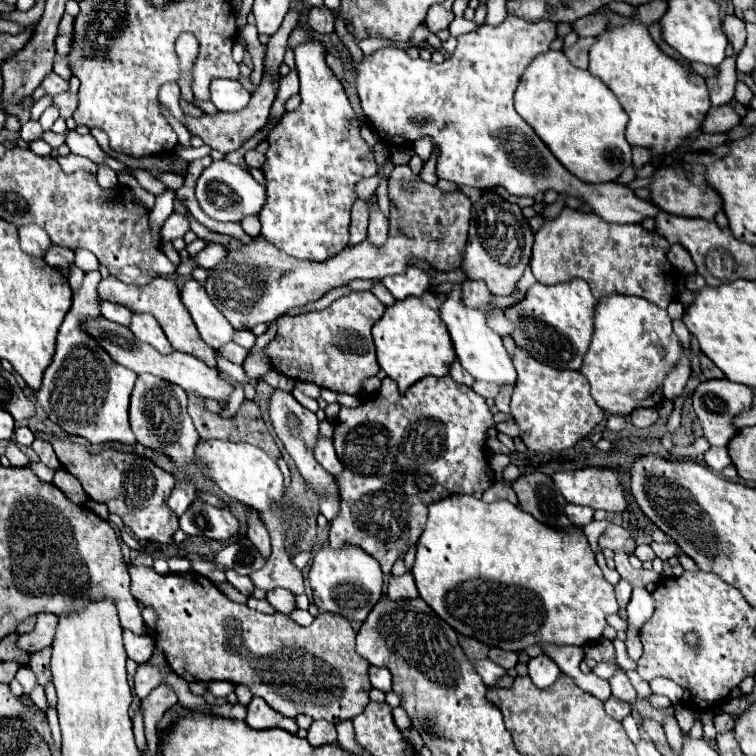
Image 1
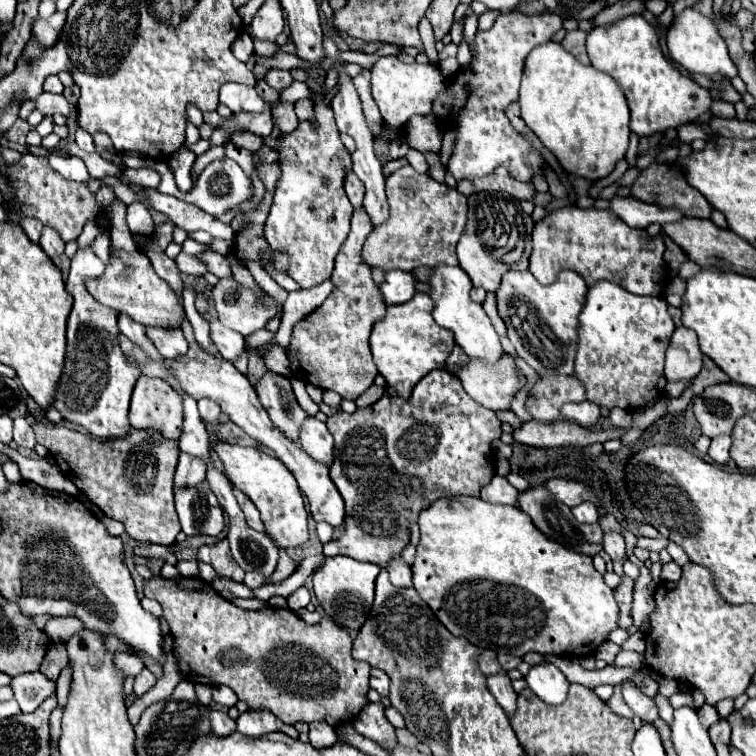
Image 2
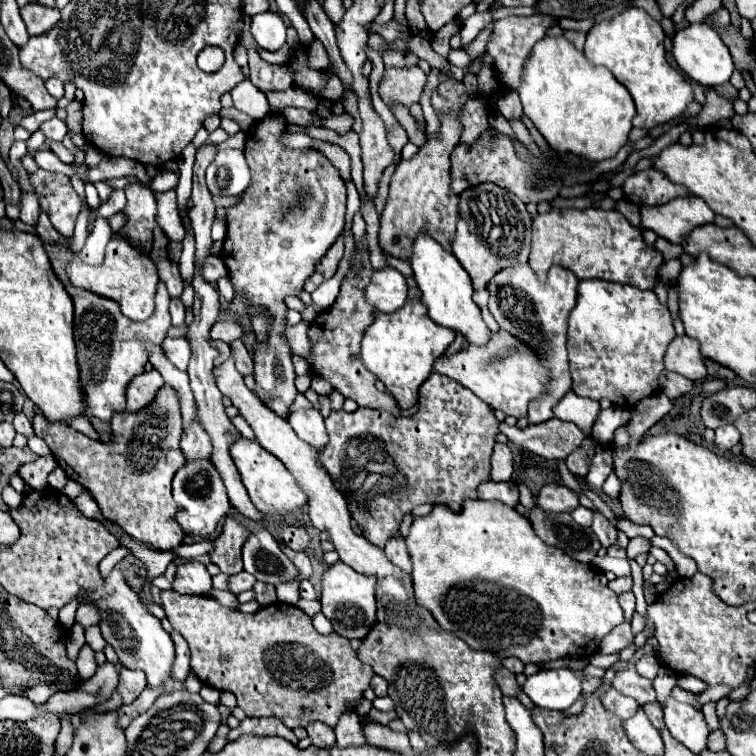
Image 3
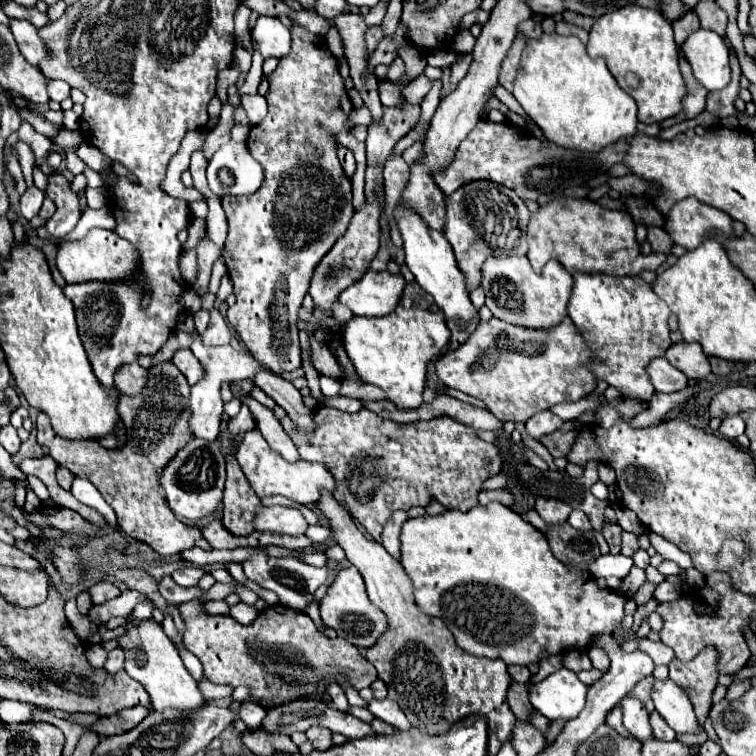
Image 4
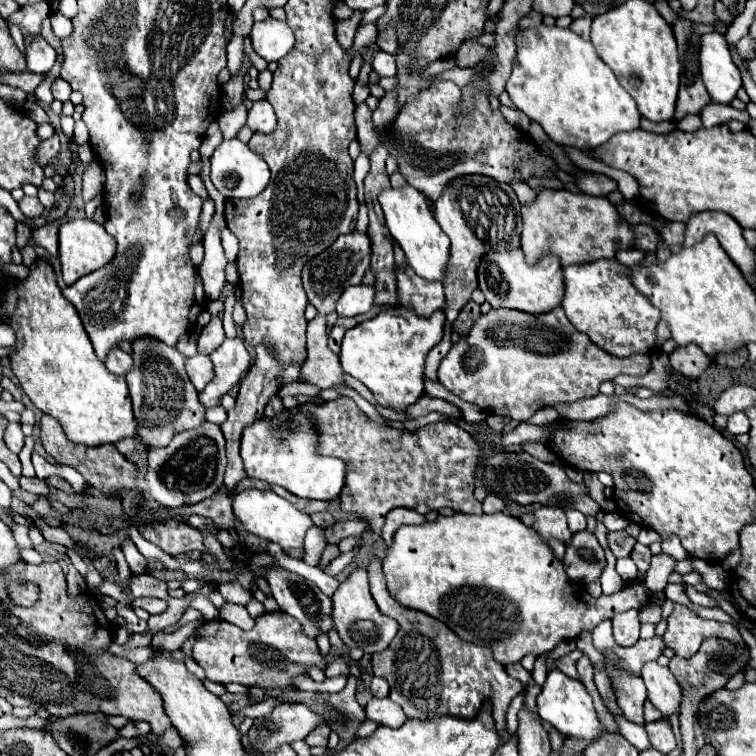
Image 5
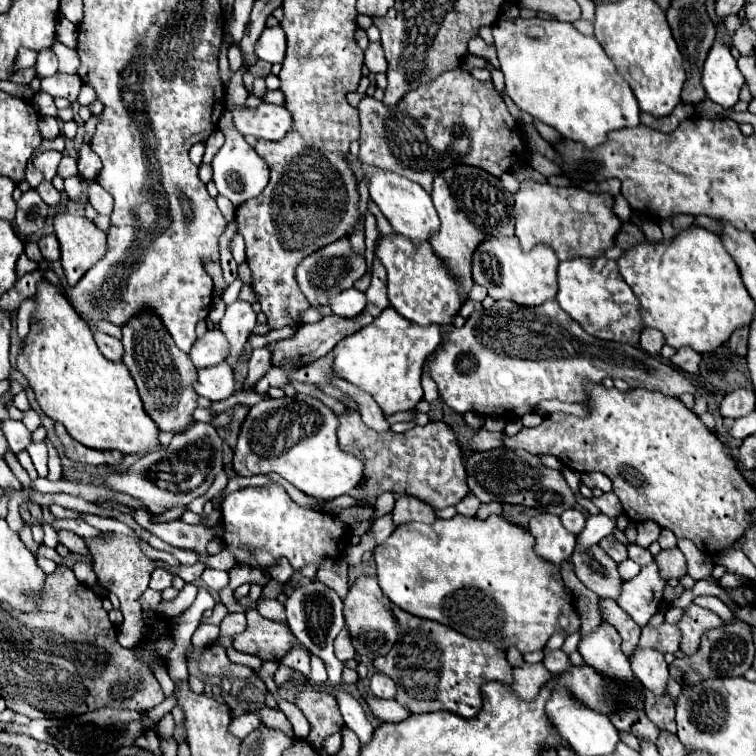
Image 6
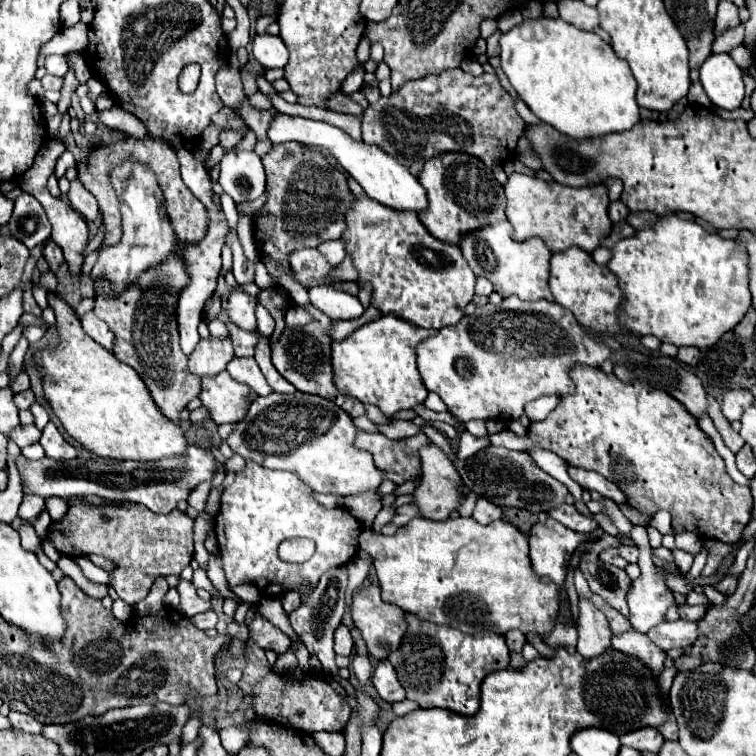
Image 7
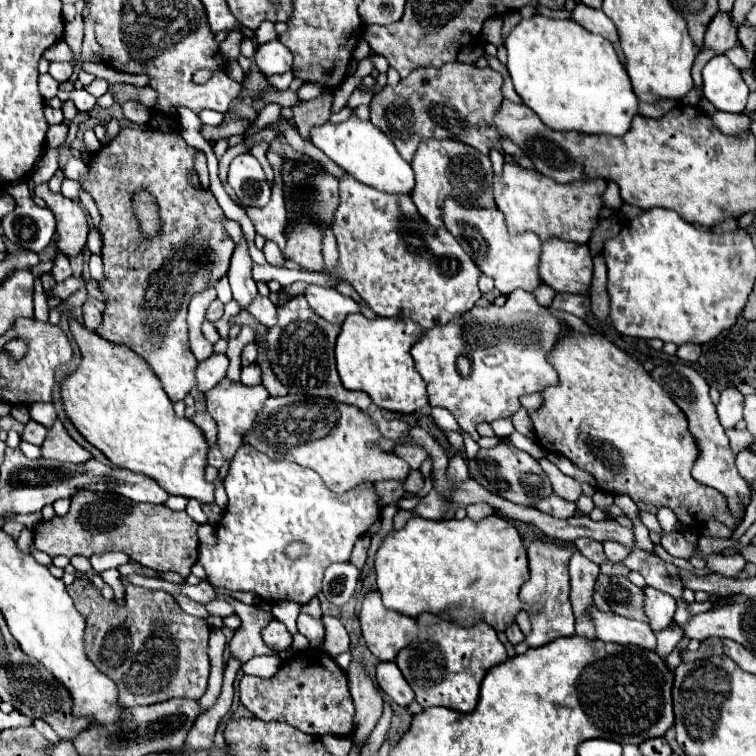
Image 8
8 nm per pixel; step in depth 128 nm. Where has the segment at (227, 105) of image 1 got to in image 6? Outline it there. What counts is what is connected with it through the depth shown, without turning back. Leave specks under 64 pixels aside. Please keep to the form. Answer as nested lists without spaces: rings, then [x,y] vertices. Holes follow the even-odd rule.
[[[226,101],[225,106],[234,112],[236,128],[242,134],[252,134],[264,140],[280,140],[292,130],[292,116],[284,106],[262,102],[258,108],[234,106]]]

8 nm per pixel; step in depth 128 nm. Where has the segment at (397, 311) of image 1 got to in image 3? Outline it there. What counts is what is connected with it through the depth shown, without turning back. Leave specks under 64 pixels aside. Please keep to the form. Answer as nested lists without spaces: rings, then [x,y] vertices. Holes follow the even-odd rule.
[[[418,288],[408,290],[406,304],[394,314],[376,314],[374,322],[366,328],[360,358],[362,364],[386,384],[386,390],[396,398],[402,410],[412,408],[418,402],[418,390],[422,382],[430,376],[432,364],[444,354],[444,350],[454,340],[454,330],[442,328],[430,316],[422,304],[422,294]]]

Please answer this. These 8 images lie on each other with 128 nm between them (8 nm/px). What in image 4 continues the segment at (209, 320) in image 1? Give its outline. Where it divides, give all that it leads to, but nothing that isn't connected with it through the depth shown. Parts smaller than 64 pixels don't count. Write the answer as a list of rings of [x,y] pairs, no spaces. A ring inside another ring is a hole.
[[[258,372],[254,376],[254,384],[258,388],[262,388],[270,398],[276,400],[278,406],[282,406],[288,416],[294,420],[294,424],[298,426],[298,430],[302,432],[310,432],[314,430],[314,422],[310,418],[312,410],[308,410],[302,402],[300,392],[292,386],[292,382],[276,376],[276,374],[268,374],[268,372]]]

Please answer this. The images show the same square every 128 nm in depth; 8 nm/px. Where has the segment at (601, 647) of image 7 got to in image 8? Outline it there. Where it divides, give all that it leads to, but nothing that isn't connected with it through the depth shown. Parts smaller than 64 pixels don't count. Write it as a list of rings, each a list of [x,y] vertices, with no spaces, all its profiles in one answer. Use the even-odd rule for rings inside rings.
[[[552,540],[556,546],[572,548],[570,558],[570,602],[576,616],[576,634],[586,638],[596,638],[592,622],[586,618],[586,610],[592,604],[592,590],[596,584],[596,576],[600,574],[600,566],[590,562],[574,544],[566,544],[562,540]]]

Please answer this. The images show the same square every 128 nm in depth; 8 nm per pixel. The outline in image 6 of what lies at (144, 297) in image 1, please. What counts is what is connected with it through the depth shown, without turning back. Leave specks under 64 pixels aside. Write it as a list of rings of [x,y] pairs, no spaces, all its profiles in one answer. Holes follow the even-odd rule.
[[[72,214],[54,216],[54,234],[60,242],[66,280],[74,286],[106,254],[106,234],[86,216]]]

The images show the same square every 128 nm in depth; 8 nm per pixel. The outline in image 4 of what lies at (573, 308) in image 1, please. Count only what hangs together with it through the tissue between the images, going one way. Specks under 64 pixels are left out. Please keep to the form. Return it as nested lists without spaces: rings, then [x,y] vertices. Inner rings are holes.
[[[492,256],[482,266],[480,286],[486,292],[486,306],[496,318],[528,328],[554,328],[560,318],[566,316],[572,276],[556,260],[550,260],[546,264],[546,270],[536,274],[526,256]],[[538,412],[538,414],[534,414],[524,426],[526,426],[526,434],[528,434],[530,438],[540,440],[540,438],[552,434],[554,430],[558,430],[562,424],[564,424],[564,422],[562,422],[558,416],[554,416],[552,412]]]

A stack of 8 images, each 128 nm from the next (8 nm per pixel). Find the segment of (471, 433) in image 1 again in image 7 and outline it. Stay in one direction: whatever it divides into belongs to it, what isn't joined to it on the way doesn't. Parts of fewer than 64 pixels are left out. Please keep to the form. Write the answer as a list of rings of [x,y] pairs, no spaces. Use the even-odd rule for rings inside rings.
[[[358,430],[354,444],[362,450],[368,450],[374,456],[376,466],[386,470],[388,480],[404,484],[406,480],[412,480],[420,474],[418,448],[426,442],[428,438],[424,434],[402,440],[390,440],[384,438],[384,434],[368,434]]]

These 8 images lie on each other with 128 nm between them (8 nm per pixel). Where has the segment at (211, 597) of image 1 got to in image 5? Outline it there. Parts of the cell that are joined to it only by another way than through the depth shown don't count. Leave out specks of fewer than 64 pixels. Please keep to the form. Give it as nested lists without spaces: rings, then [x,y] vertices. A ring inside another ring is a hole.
[[[272,612],[272,614],[258,616],[254,628],[248,632],[238,630],[236,626],[224,620],[206,622],[196,632],[196,644],[194,644],[194,660],[204,668],[208,680],[218,682],[218,684],[238,682],[248,688],[260,686],[268,690],[274,686],[288,688],[290,678],[304,674],[308,664],[326,668],[336,654],[342,654],[342,652],[332,648],[330,654],[324,658],[316,642],[304,636],[300,630],[300,624],[284,612]]]

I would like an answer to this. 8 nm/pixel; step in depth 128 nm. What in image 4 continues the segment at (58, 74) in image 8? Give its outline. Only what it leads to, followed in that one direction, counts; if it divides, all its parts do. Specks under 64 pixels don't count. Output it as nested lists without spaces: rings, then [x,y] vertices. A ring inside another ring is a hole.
[[[12,20],[10,30],[18,42],[22,56],[28,62],[32,62],[32,66],[38,66],[48,56],[48,50],[44,46],[44,42],[40,42],[36,26],[32,26],[30,22],[24,22],[24,20]]]

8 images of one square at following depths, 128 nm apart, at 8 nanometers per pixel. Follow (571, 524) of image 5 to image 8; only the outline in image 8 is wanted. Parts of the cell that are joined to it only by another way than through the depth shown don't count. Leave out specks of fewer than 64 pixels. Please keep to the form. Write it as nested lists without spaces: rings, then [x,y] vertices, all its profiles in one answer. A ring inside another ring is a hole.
[[[598,489],[597,492],[593,496],[594,505],[601,510],[603,510],[606,514],[605,520],[615,520],[614,517],[610,516],[606,510],[610,508],[612,504],[614,504],[614,497],[605,497],[605,496],[613,496],[609,492],[604,492],[604,490]],[[550,494],[550,498],[542,498],[540,502],[534,504],[538,510],[554,514],[556,518],[570,518],[576,514],[576,504],[560,498],[558,494]]]

